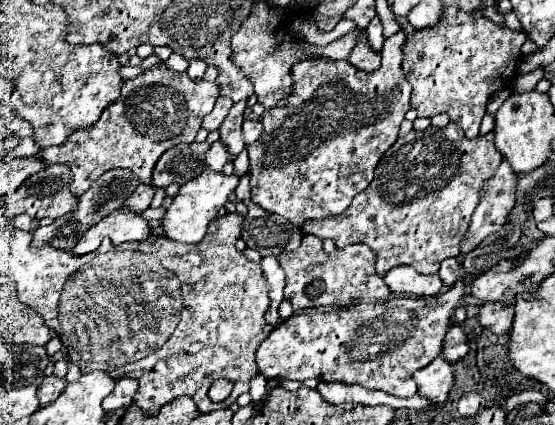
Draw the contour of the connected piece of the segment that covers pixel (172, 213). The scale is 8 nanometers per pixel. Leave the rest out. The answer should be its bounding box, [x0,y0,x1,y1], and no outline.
[160,169,240,243]

